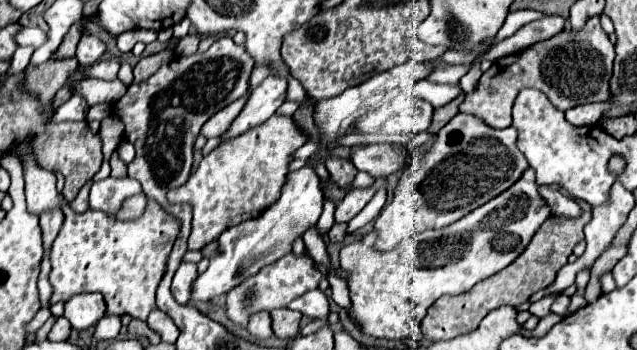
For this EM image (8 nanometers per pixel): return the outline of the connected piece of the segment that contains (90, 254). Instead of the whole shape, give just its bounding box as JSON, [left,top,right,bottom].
[49,202,179,320]

